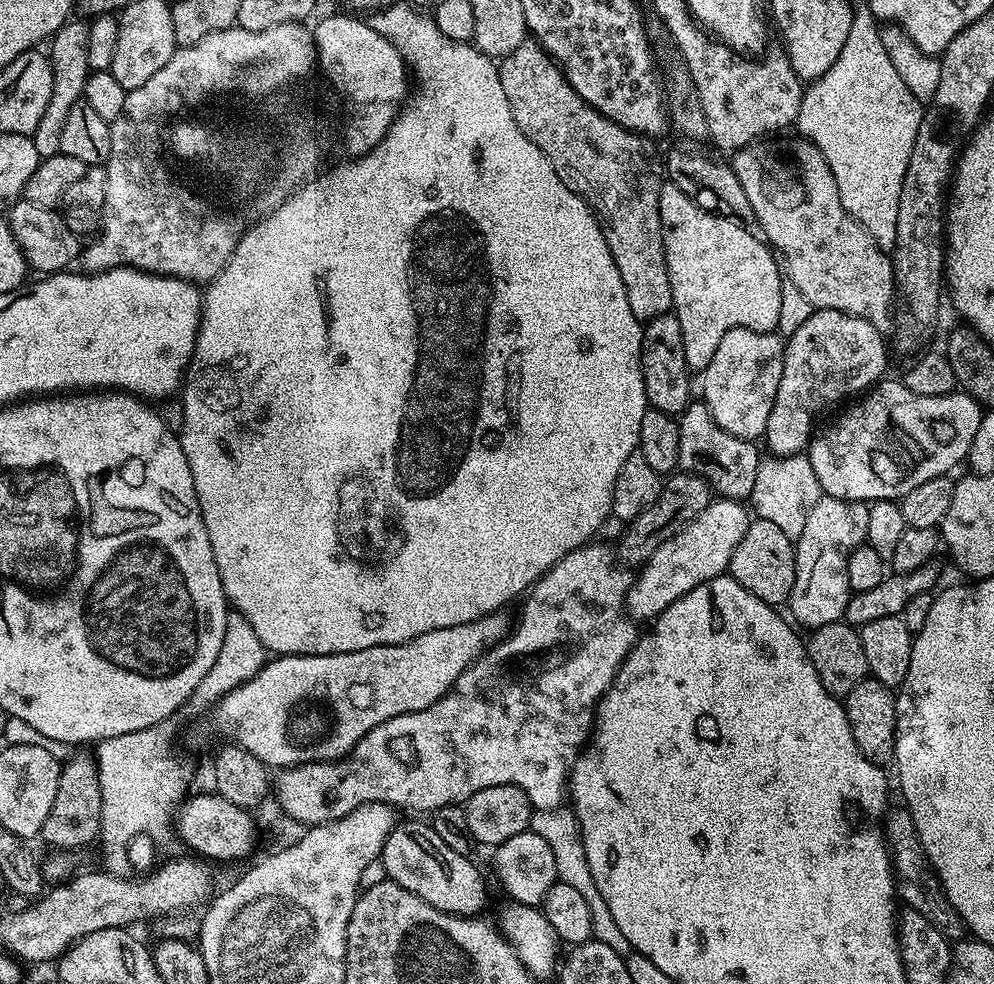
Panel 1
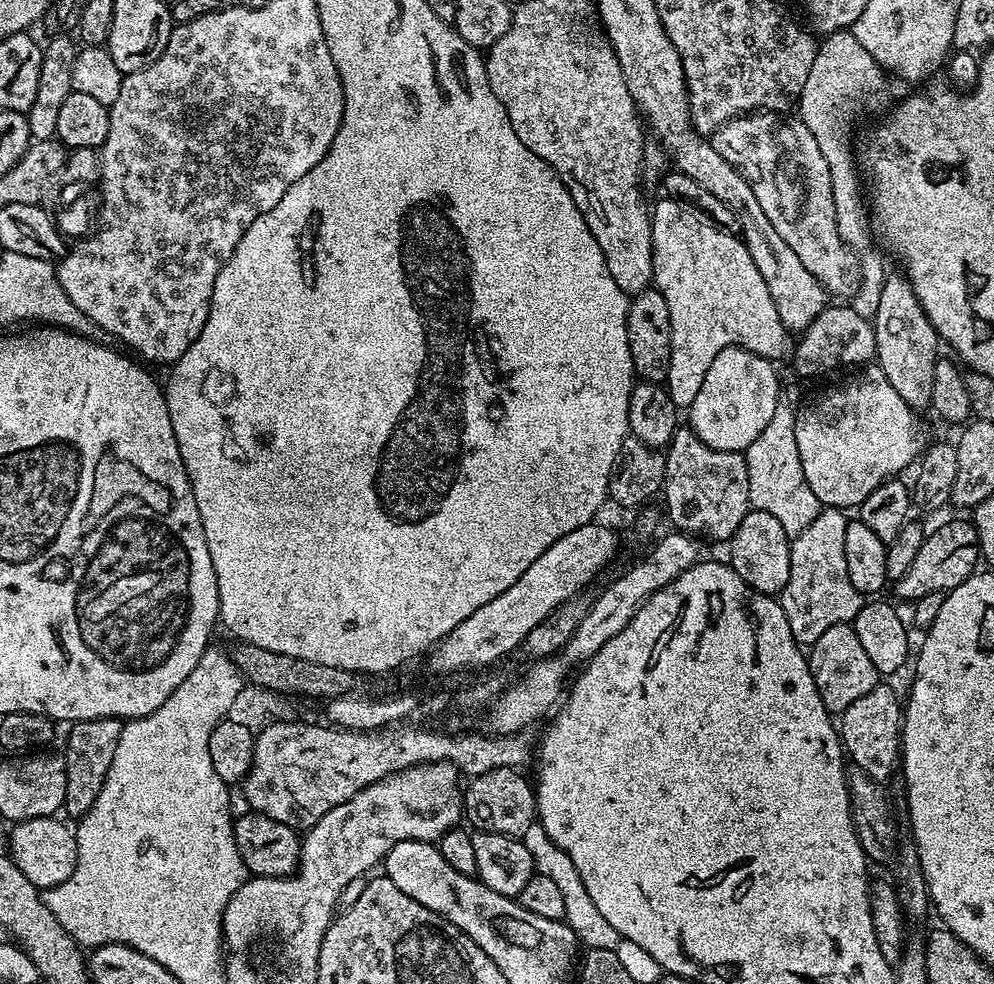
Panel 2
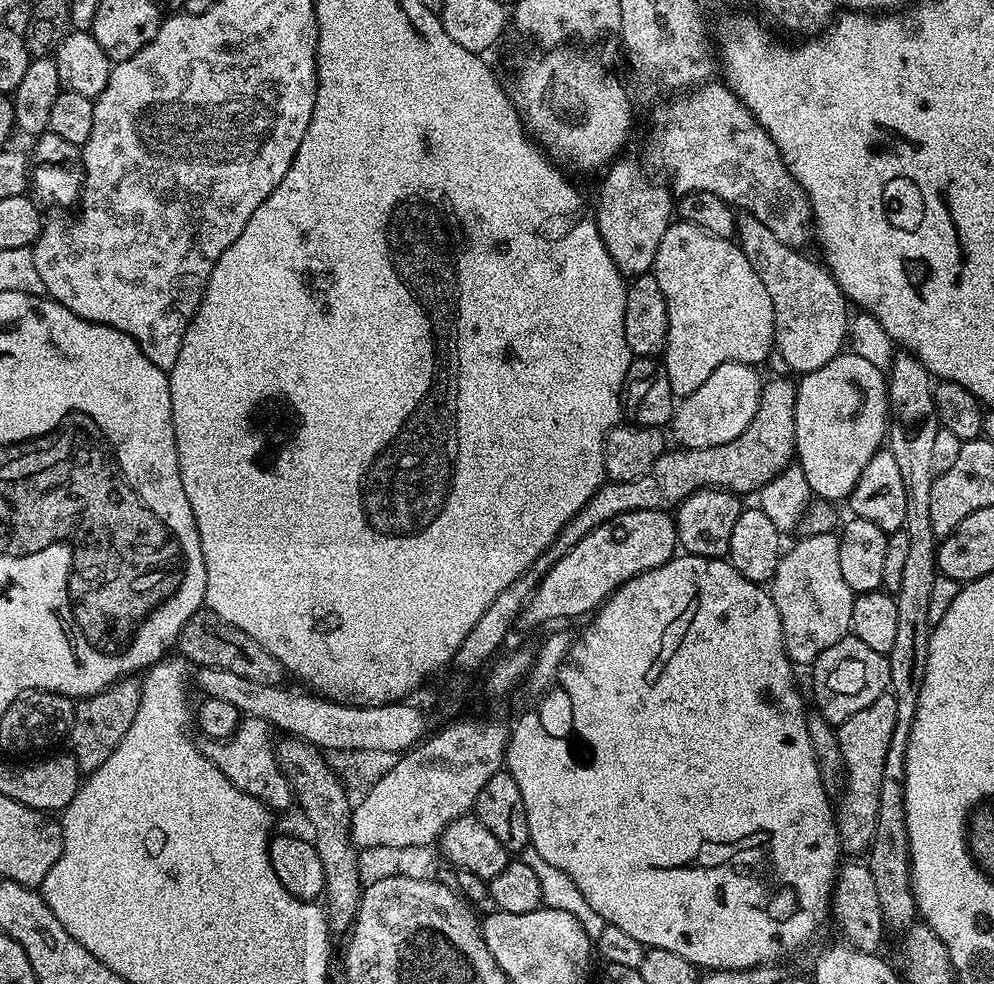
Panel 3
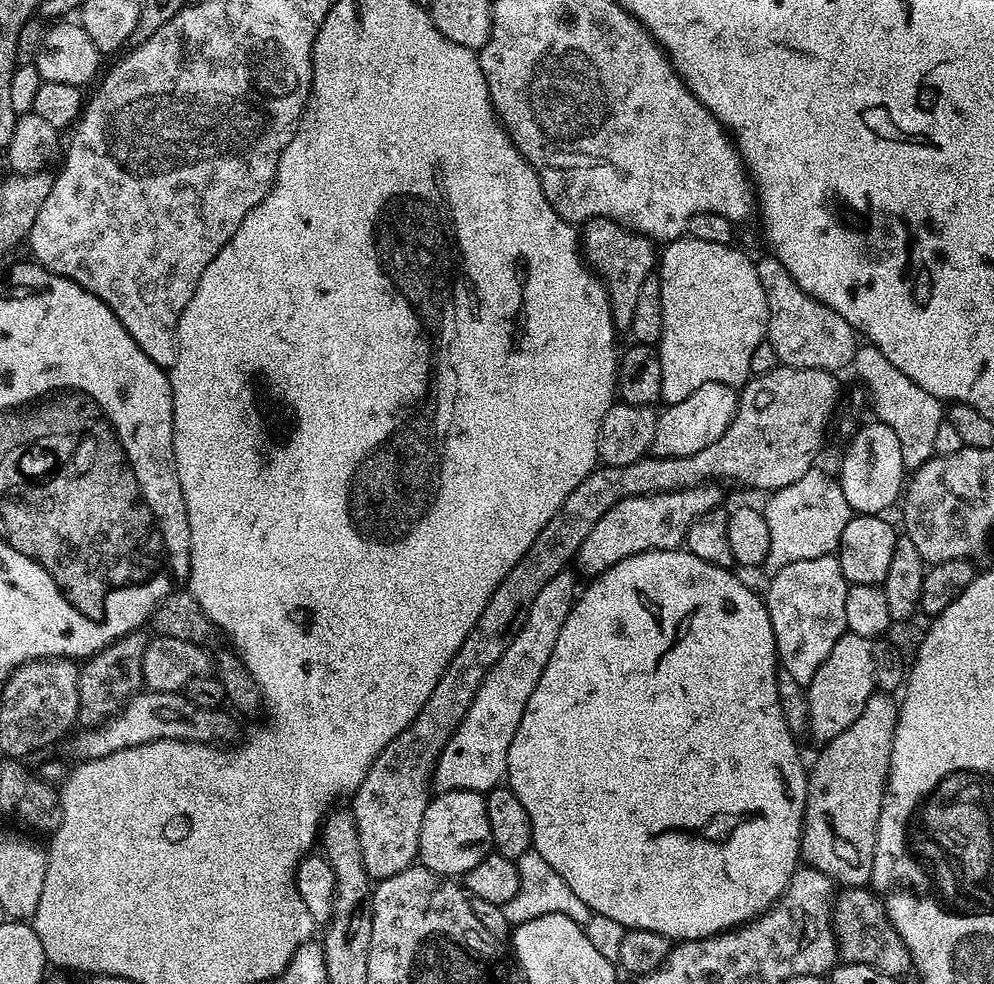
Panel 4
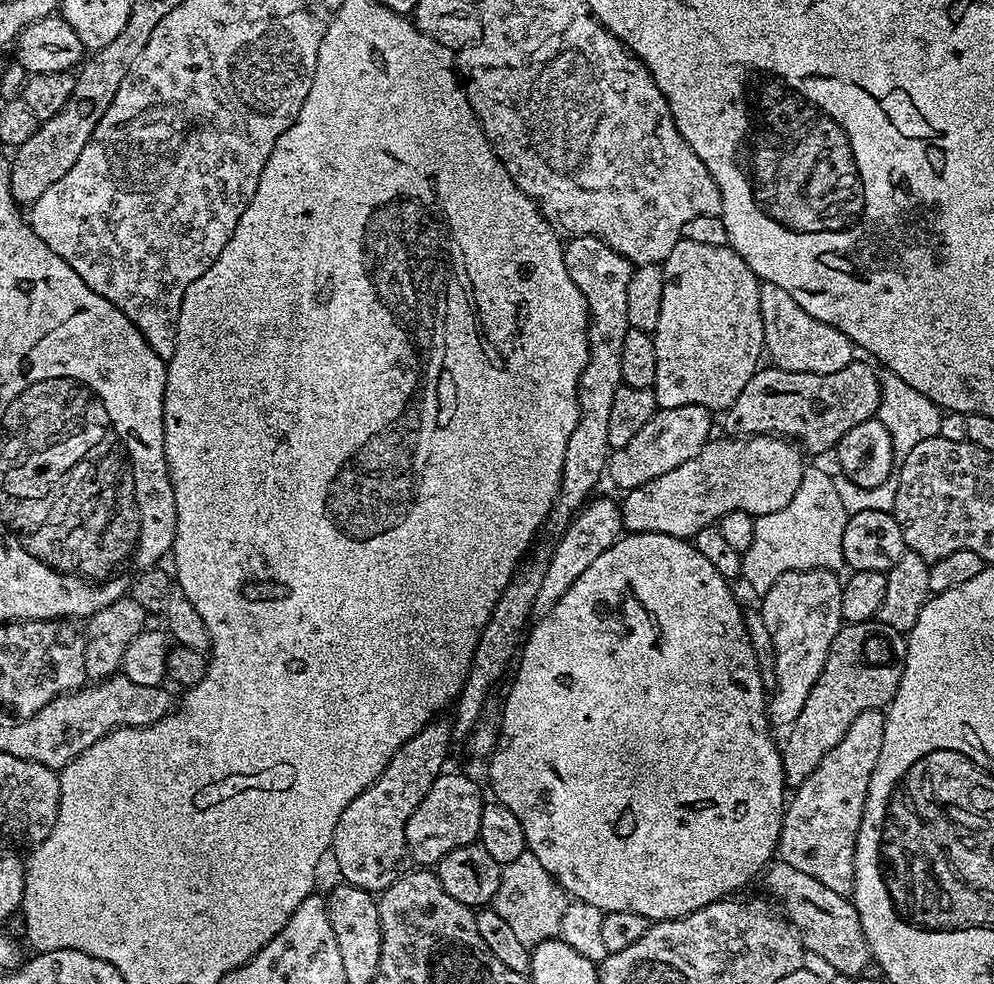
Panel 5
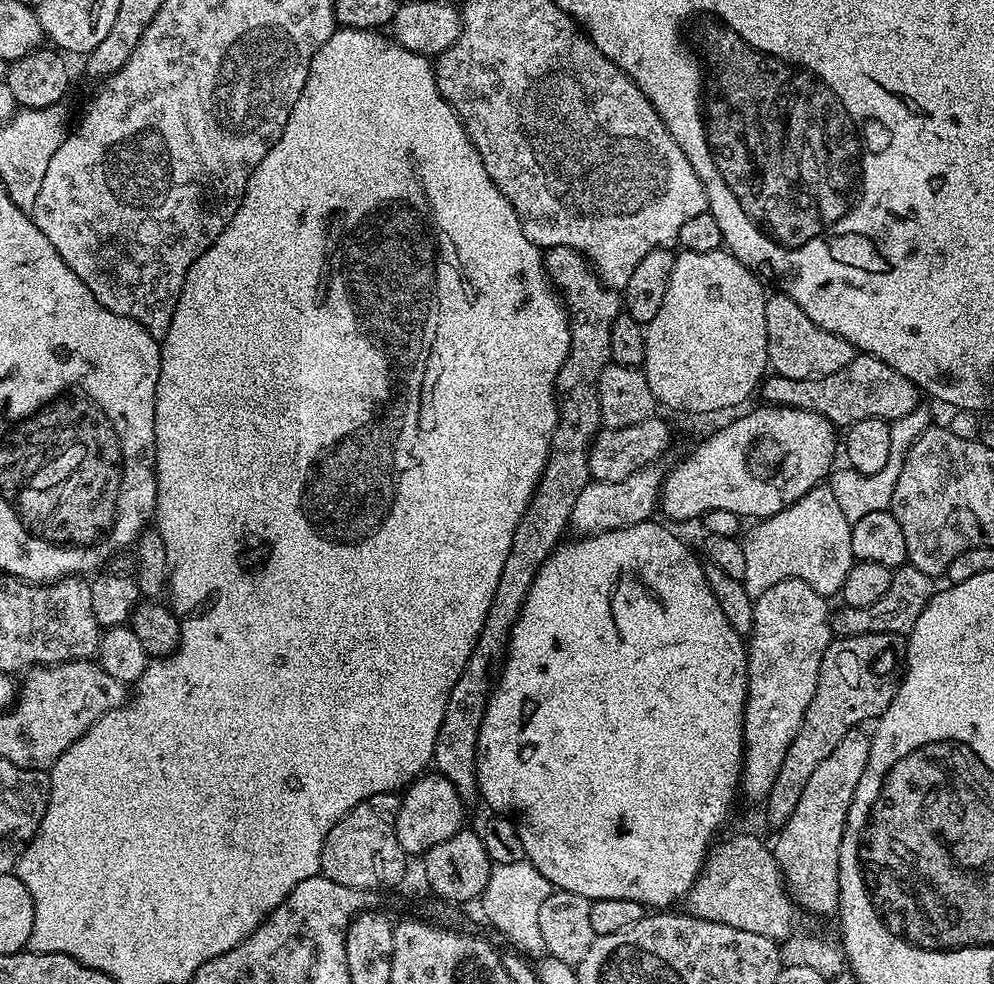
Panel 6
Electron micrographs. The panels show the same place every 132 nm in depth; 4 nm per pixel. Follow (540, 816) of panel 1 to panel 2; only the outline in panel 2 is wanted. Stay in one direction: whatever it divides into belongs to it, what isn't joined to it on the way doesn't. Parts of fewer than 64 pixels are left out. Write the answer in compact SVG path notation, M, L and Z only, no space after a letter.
M538 822L532 824L530 830L526 830L522 839L526 850L530 850L530 858L534 858L536 872L546 878L551 878L558 885L558 891L562 894L562 902L566 905L563 922L568 924L579 943L585 949L615 948L621 939L618 930L614 930L614 926L610 926L610 922L606 922L605 916L599 912L598 906L594 906L594 901L591 900L586 886L582 886L582 878L578 874L578 870L574 870L574 862L570 862L570 856L566 854L566 850L554 846L550 834L546 834L546 830Z

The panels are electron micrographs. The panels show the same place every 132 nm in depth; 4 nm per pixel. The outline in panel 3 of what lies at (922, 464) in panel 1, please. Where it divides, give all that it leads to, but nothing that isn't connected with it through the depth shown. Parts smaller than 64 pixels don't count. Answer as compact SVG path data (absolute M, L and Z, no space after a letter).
M853 354L836 356L826 366L810 370L799 377L794 406L796 454L798 467L809 483L813 497L824 502L847 501L852 495L866 462L881 451L886 440L886 376L877 366Z

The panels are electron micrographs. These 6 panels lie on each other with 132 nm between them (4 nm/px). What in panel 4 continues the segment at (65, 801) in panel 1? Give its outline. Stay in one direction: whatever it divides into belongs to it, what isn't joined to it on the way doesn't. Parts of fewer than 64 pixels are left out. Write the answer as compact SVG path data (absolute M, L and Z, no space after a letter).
M137 630L118 638L101 652L89 656L79 665L78 702L80 703L79 723L84 726L105 724L115 716L124 703L141 691L144 675L142 674L142 654L146 654L149 633Z

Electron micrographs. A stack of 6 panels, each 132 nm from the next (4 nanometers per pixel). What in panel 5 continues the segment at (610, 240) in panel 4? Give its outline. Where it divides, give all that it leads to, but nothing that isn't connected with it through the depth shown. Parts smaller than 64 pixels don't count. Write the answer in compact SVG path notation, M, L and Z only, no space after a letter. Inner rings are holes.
M574 236L564 244L566 271L574 286L582 290L588 307L588 361L582 378L578 378L578 426L566 442L566 458L562 462L560 489L556 505L544 519L543 535L558 538L570 526L578 509L593 495L592 492L605 475L610 449L610 406L614 394L622 387L622 342L628 333L626 318L626 290L630 286L633 265L625 256L606 246L593 236ZM592 492L592 493L591 493Z

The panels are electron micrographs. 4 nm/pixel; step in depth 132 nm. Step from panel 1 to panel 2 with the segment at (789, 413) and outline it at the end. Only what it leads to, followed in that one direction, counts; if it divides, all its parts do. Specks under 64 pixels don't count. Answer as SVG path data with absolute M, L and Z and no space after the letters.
M829 306L822 310L822 314L818 316L810 324L806 331L799 333L797 342L794 344L794 356L796 352L796 364L794 371L797 377L804 376L820 376L823 372L832 372L835 368L840 368L843 364L860 364L856 366L864 366L869 363L876 355L876 343L874 342L874 330L872 329L872 321L866 315L855 312L852 308L835 308Z

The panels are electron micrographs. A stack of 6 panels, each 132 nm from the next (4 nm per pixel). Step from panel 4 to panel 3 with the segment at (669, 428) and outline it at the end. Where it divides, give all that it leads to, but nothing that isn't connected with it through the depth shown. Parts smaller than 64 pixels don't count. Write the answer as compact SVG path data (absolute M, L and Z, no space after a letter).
M723 364L694 390L694 394L683 397L675 405L674 415L670 421L670 429L676 435L677 445L684 448L705 448L706 446L722 446L746 426L754 418L760 401L762 379L755 367L750 364Z

